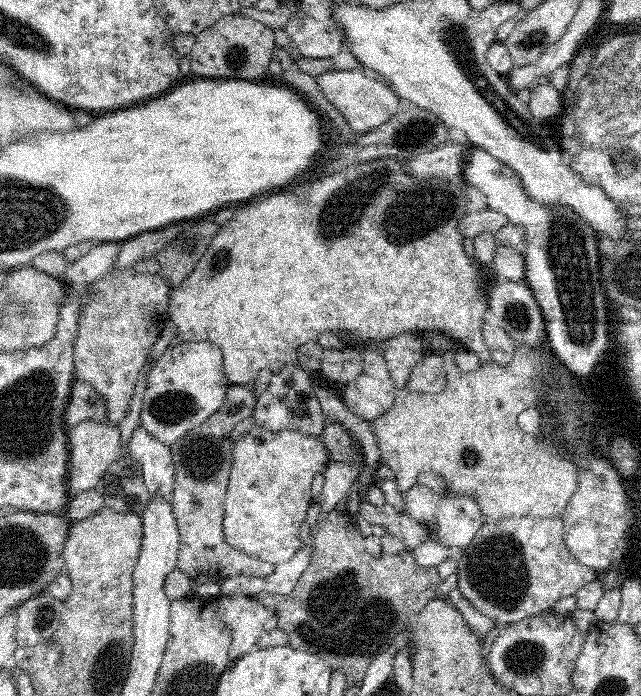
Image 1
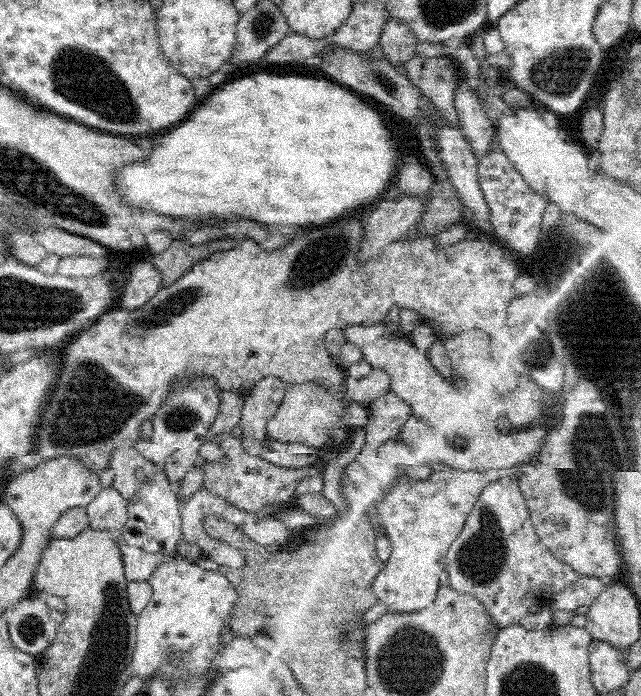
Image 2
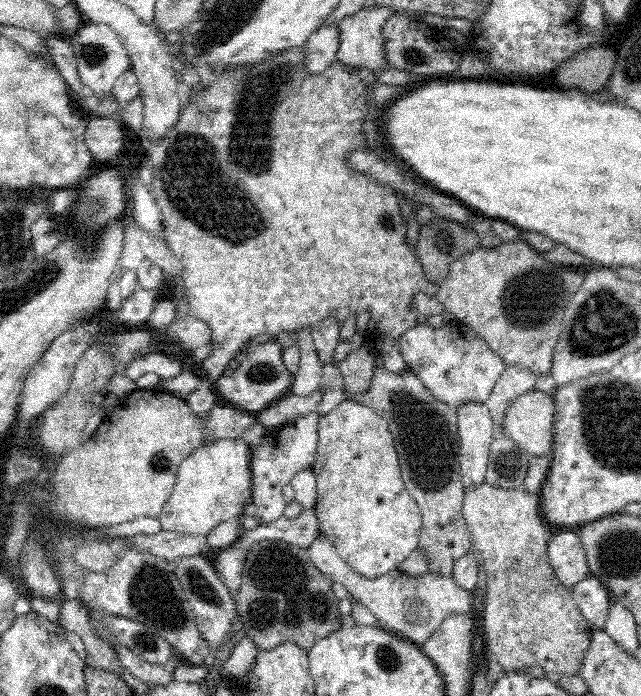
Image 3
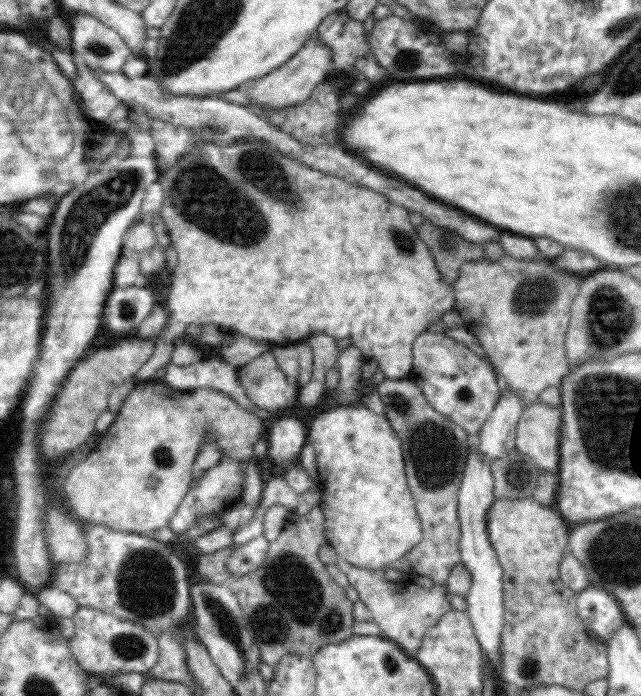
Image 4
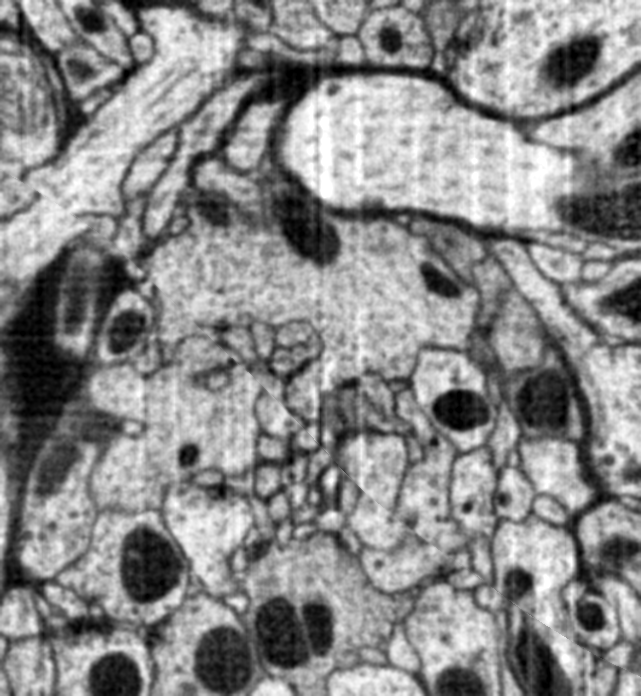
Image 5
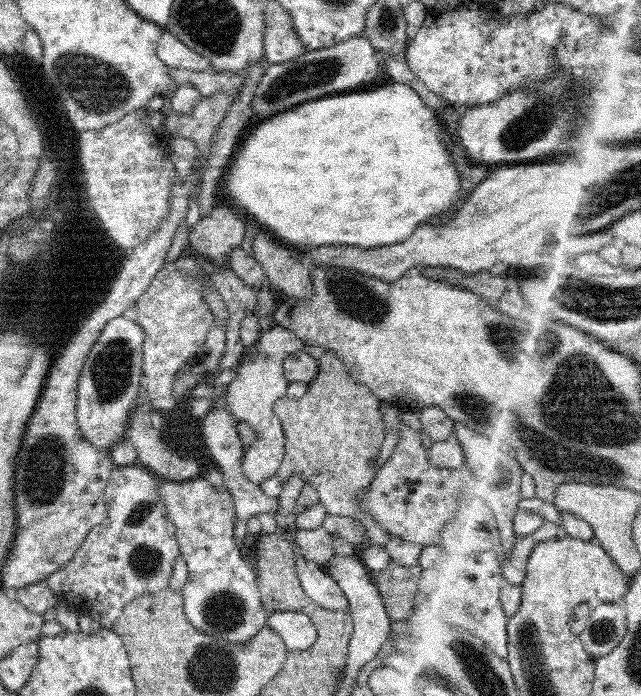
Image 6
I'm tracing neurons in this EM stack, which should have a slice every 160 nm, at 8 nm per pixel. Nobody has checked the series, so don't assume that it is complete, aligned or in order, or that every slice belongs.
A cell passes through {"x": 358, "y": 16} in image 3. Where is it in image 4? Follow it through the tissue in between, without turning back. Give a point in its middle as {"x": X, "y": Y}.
{"x": 346, "y": 37}

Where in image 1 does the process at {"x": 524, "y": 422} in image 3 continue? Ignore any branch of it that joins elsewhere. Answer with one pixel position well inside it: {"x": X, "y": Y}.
{"x": 91, "y": 448}

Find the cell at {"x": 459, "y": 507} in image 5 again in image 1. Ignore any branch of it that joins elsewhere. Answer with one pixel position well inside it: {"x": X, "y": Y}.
{"x": 157, "y": 468}

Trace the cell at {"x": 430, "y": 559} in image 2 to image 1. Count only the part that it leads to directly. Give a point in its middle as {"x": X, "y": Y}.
{"x": 454, "y": 519}

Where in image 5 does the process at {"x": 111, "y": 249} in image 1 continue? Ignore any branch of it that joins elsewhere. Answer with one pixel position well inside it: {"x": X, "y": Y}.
{"x": 562, "y": 267}

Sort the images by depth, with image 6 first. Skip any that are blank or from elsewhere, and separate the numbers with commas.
6, 2, 5, 1, 4, 3

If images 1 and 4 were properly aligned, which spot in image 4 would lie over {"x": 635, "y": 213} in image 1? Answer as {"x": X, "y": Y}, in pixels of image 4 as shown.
{"x": 5, "y": 213}

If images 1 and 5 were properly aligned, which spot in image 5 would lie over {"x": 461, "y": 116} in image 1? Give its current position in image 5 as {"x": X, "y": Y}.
{"x": 171, "y": 110}

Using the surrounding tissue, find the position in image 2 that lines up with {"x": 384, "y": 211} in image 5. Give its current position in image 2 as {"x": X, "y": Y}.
{"x": 262, "y": 212}

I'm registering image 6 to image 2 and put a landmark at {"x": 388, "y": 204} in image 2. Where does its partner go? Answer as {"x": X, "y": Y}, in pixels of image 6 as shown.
{"x": 263, "y": 218}

